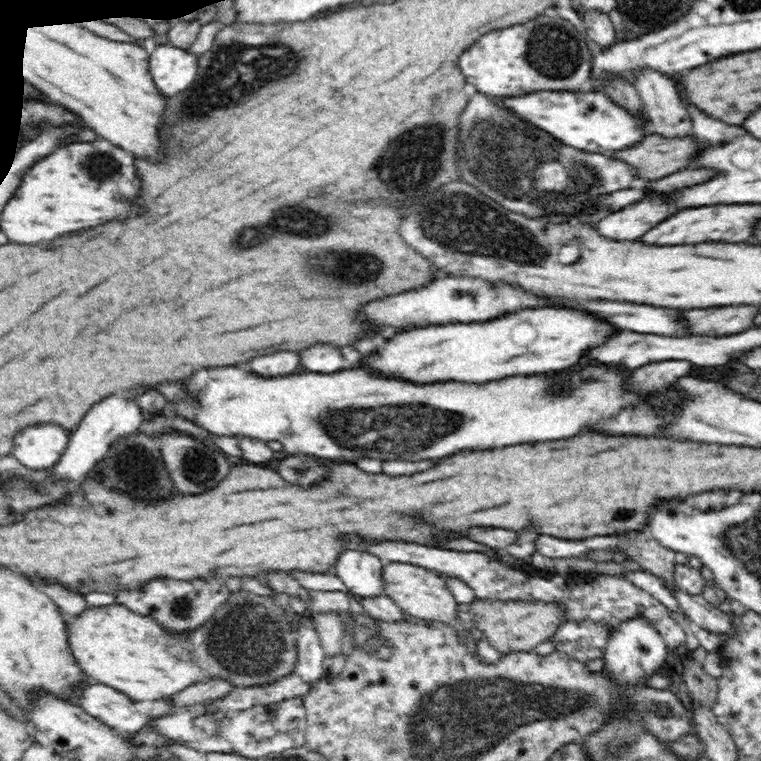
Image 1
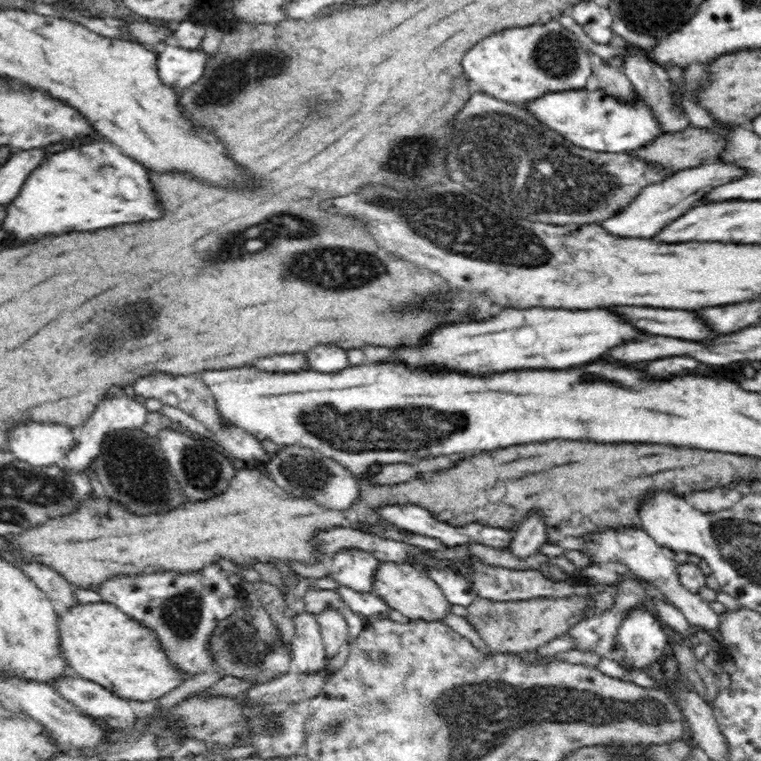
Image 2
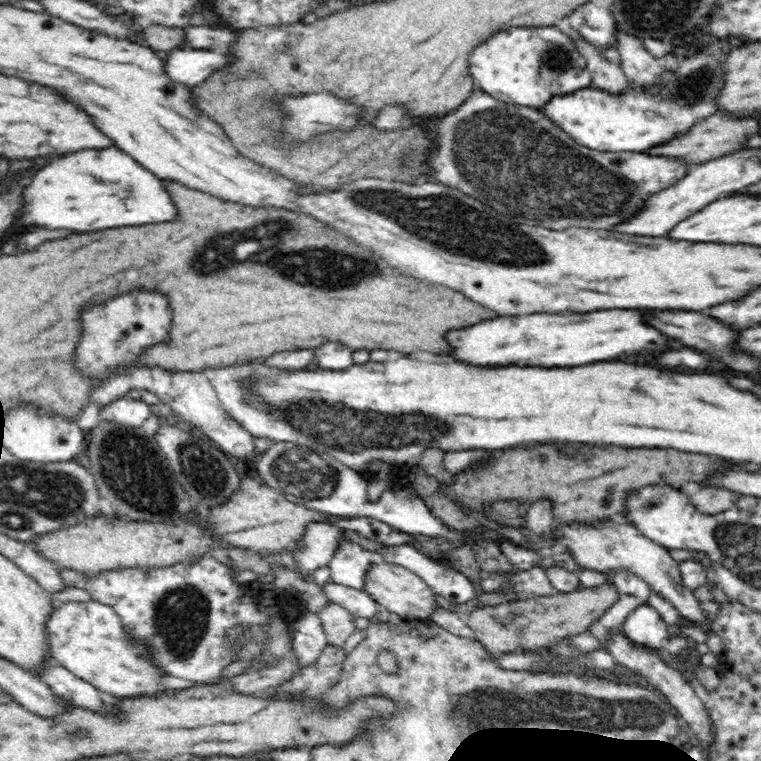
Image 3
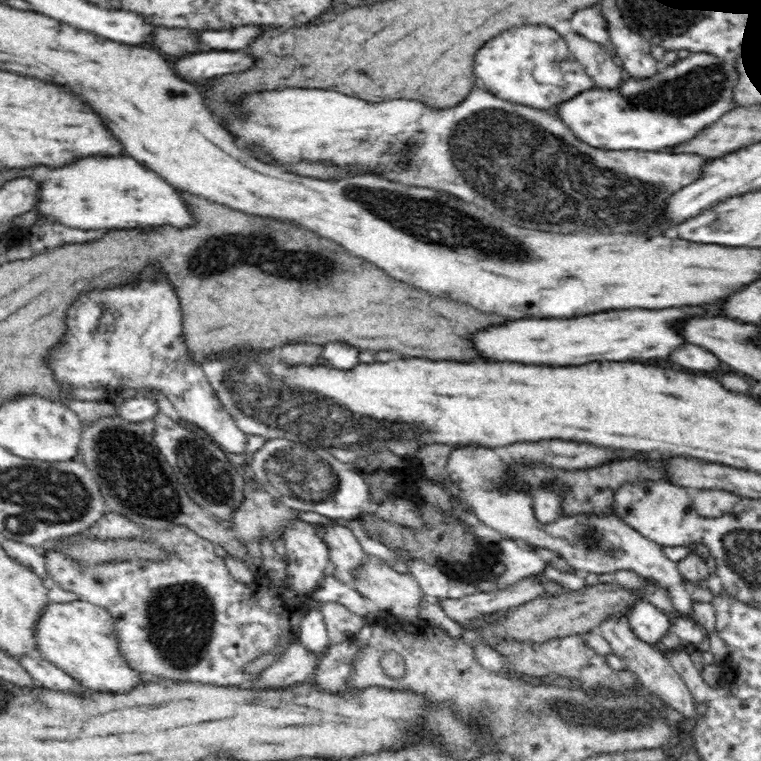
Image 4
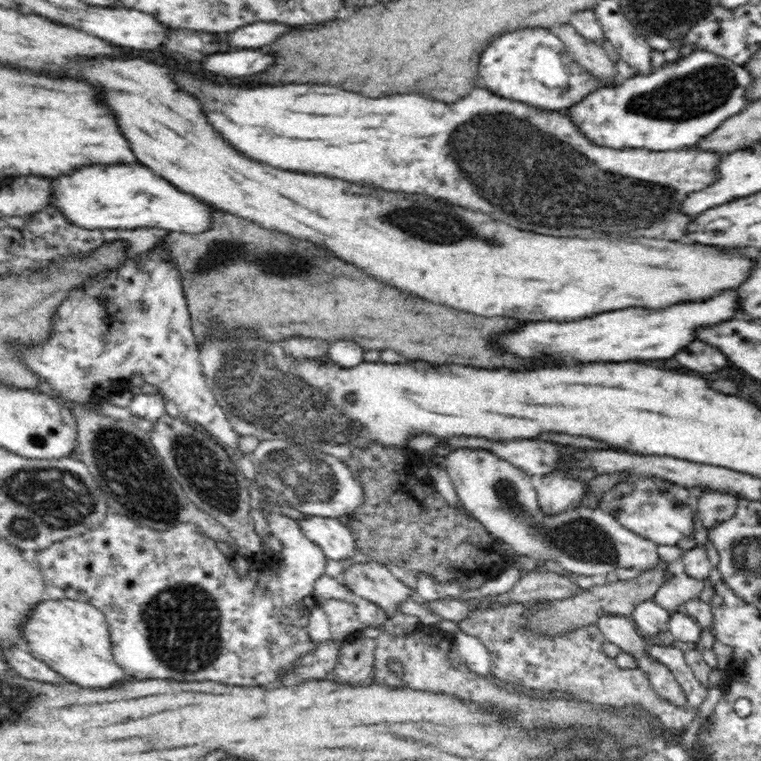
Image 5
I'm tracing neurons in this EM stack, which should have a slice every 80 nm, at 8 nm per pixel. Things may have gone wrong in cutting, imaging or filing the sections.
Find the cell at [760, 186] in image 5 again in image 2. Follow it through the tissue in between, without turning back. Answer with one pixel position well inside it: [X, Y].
[656, 208]

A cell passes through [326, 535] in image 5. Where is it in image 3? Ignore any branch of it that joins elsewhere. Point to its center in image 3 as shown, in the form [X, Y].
[348, 567]

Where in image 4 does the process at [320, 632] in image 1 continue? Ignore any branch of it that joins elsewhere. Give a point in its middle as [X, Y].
[343, 625]

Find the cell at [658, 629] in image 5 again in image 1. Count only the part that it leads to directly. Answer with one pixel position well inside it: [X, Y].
[635, 651]

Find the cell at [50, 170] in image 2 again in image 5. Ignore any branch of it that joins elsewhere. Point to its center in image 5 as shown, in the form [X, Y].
[100, 197]

